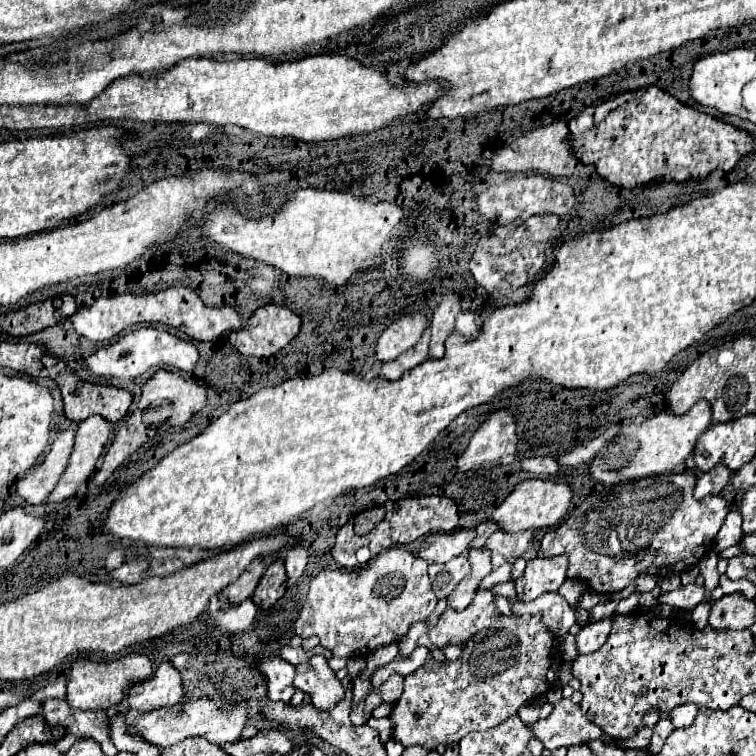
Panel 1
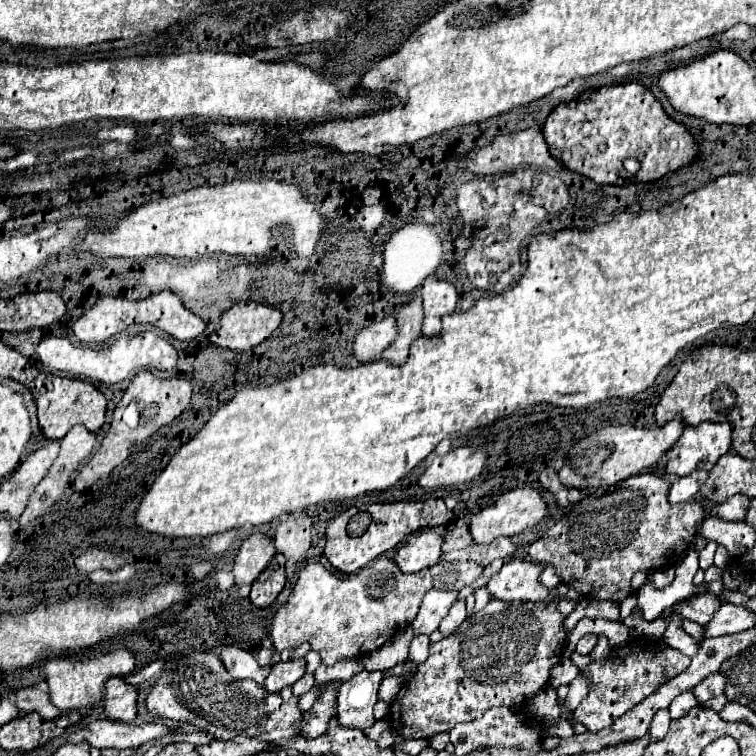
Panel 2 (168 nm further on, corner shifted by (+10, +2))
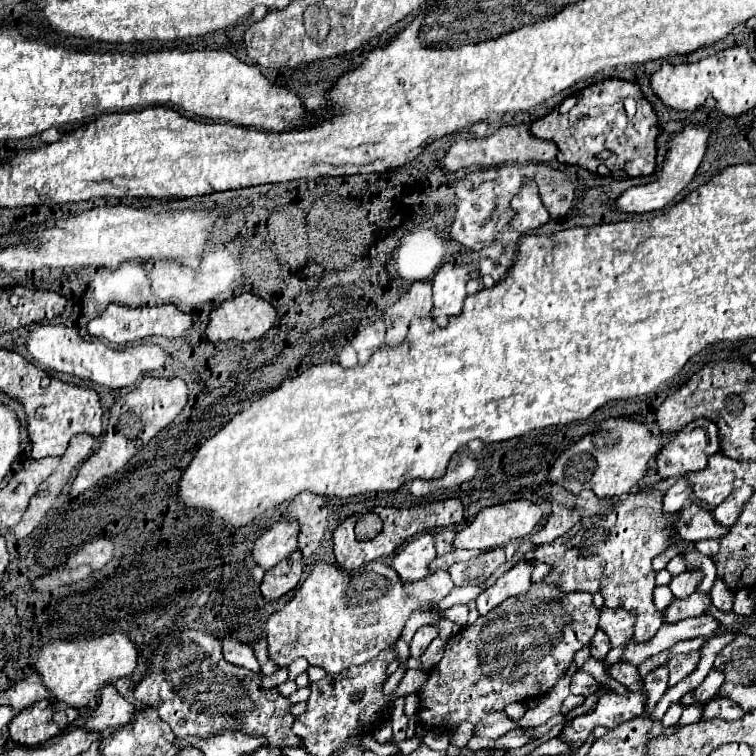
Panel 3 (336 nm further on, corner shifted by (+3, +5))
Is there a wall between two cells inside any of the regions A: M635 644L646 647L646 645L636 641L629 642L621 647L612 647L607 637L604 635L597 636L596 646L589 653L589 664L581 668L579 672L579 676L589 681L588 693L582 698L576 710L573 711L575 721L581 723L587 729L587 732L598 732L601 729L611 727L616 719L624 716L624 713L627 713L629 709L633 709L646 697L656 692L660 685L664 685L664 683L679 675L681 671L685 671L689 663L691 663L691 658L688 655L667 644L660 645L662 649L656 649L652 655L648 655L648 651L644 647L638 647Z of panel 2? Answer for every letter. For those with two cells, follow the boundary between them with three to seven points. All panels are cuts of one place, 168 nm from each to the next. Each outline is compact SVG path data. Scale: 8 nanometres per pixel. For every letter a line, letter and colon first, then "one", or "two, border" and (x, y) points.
A: one

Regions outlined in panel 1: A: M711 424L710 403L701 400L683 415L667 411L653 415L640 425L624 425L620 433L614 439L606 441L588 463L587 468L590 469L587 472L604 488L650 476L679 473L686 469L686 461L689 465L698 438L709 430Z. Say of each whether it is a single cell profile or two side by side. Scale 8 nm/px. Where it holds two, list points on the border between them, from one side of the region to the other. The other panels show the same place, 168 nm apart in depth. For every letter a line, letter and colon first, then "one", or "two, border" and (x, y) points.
A: one

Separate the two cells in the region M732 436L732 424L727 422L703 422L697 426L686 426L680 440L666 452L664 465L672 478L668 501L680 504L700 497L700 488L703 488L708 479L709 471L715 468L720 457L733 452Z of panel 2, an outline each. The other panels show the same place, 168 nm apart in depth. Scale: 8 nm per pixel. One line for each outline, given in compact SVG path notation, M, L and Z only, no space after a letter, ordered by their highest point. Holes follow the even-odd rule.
M703 422L697 426L686 426L680 440L666 452L666 472L671 477L682 477L699 470L709 472L715 468L720 457L733 452L732 436L732 424L727 422Z
M699 470L682 477L671 477L671 489L668 493L668 501L672 504L680 504L693 501L700 497L700 488L708 479L709 472Z

